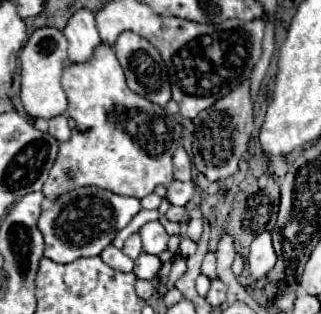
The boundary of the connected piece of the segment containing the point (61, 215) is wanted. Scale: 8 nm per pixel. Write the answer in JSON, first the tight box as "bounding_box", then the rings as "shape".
{"bounding_box":[39,186,141,264],"shape":[[[95,186],[77,188],[59,196],[49,210],[41,212],[39,218],[39,230],[45,238],[45,256],[61,264],[73,262],[81,256],[99,256],[101,250],[113,242],[115,234],[123,230],[139,212],[141,202],[137,198],[125,198]]]}

